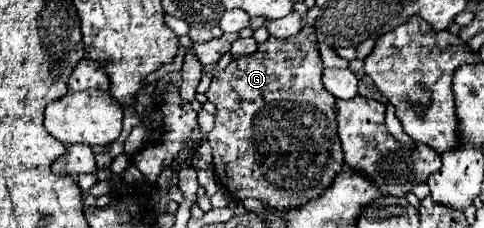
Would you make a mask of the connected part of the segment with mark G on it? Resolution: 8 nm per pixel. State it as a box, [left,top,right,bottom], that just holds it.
[205,26,343,210]

